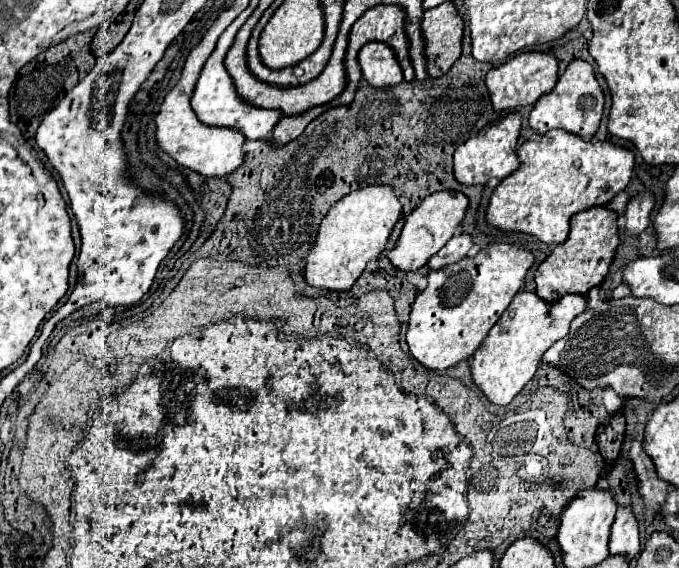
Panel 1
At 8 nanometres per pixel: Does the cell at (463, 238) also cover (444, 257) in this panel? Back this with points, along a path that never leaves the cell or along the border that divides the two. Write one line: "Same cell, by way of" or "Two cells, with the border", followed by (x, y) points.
Same cell, by way of (464, 248)

